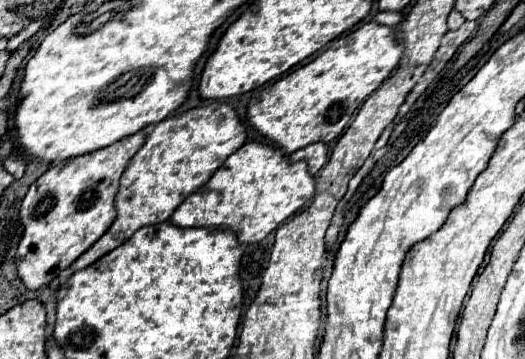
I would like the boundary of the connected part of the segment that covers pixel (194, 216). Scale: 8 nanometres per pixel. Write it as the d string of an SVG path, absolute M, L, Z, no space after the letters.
M247 142L231 154L209 178L201 190L195 190L175 214L169 218L179 228L191 226L227 226L237 234L241 244L263 240L299 208L303 208L315 192L315 180L307 172L305 162L289 162L281 148Z

